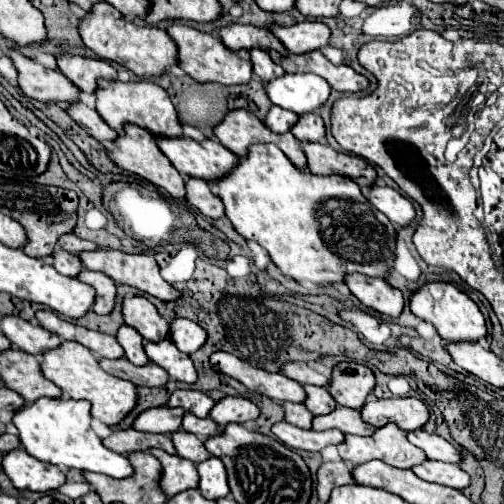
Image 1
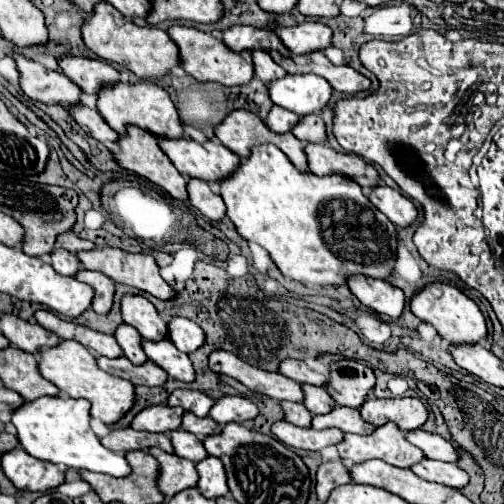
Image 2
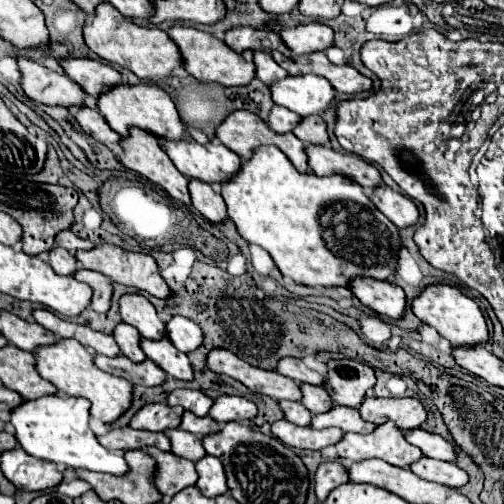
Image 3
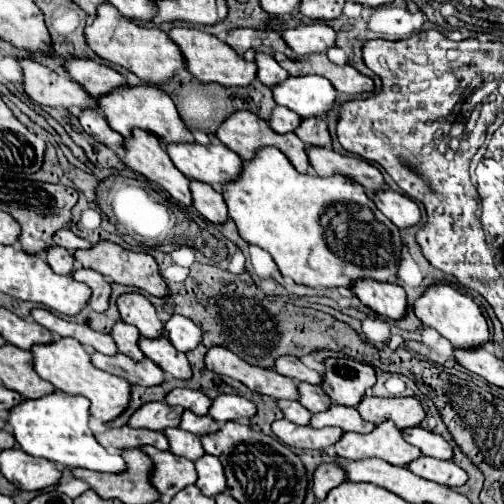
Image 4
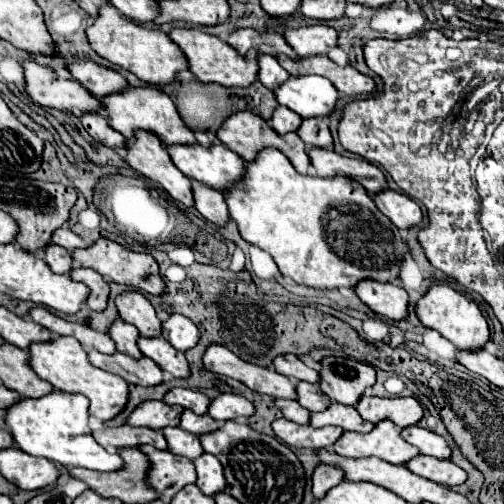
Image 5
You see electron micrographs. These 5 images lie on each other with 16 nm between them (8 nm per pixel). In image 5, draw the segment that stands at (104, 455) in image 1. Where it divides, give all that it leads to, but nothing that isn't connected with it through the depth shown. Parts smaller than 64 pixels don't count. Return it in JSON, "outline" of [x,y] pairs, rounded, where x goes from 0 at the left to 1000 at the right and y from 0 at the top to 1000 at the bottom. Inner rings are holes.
{"outline":[[[107,774],[83,790],[48,790],[36,802],[28,802],[24,810],[16,810],[16,829],[12,829],[12,845],[20,845],[24,865],[32,873],[32,881],[60,905],[83,905],[95,909],[111,921],[123,921],[127,929],[175,929],[175,933],[190,933],[190,937],[234,937],[246,929],[246,913],[234,901],[218,901],[210,897],[183,865],[179,849],[175,849],[175,794],[159,782],[143,786],[135,778],[119,778]]]}

